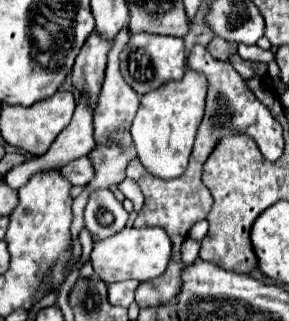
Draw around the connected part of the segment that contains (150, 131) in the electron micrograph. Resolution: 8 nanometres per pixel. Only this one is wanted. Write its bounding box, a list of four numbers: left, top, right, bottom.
[132,70,208,180]

